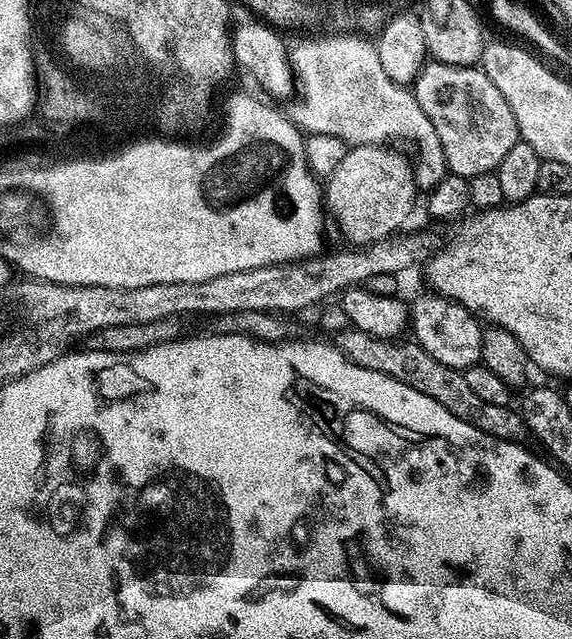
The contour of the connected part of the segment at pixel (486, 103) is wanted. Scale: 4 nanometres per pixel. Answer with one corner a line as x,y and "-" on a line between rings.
430,60
422,65
411,88
419,107
423,107
423,115
431,119
432,132
439,135
439,143
443,147
449,173
470,178
494,172
499,163
503,163
507,151
511,151
511,147
515,147
515,143
519,140
515,115
507,99
503,99
499,87
495,87
495,83
487,79
485,70
480,67
445,65
442,61

